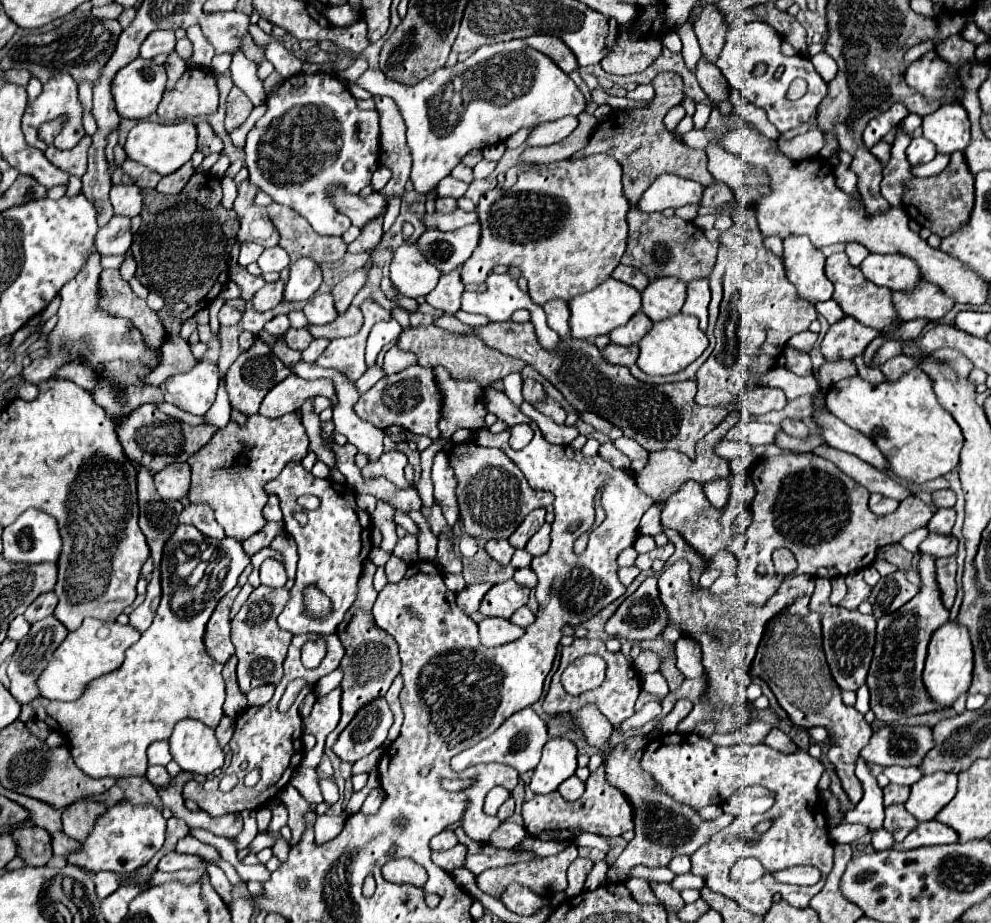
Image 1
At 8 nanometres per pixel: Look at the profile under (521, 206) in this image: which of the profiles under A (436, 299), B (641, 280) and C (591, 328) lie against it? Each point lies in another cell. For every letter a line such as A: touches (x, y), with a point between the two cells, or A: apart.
A: touches (460, 278)
B: touches (615, 268)
C: touches (589, 290)

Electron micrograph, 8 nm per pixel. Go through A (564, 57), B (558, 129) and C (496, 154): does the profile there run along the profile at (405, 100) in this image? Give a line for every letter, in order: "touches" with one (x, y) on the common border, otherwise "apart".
A: touches (547, 56)
B: touches (555, 119)
C: touches (492, 144)

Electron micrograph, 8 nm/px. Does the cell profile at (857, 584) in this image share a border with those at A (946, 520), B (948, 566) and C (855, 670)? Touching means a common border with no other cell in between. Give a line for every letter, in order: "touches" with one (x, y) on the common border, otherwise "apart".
A: apart
B: apart
C: touches (846, 608)

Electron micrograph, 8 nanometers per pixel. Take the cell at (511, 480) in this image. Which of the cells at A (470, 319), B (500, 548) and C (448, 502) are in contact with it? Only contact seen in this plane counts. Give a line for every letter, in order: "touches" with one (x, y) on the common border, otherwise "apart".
A: apart
B: touches (498, 538)
C: touches (457, 483)

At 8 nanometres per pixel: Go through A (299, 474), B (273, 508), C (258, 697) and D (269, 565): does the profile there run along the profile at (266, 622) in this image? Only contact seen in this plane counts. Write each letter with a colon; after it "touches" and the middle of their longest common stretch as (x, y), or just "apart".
A: touches (281, 613)
B: apart
C: touches (260, 686)
D: touches (271, 587)

